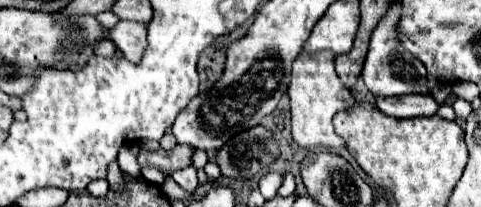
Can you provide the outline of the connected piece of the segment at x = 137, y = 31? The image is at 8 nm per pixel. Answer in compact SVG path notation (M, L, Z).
M120 21L116 27L110 29L110 39L118 45L124 57L132 63L140 63L146 51L146 25L134 21Z

